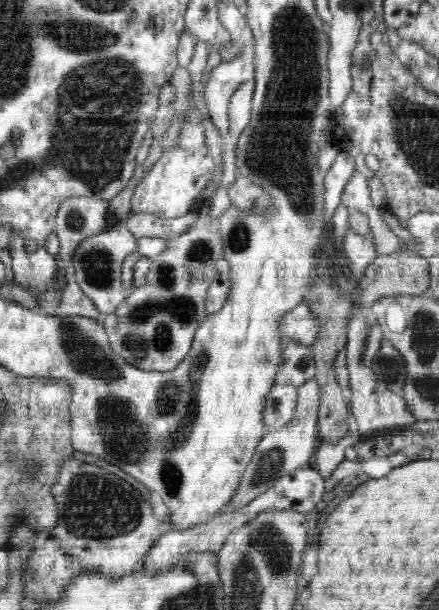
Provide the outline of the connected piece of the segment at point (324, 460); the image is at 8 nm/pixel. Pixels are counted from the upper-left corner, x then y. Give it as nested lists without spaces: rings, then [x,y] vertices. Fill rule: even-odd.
[[[348,431],[337,444],[319,442],[320,446],[316,450],[314,467],[321,473],[324,479],[329,478],[333,474],[333,470],[345,460],[347,448],[355,446],[357,440],[359,440],[359,436],[352,435]]]

